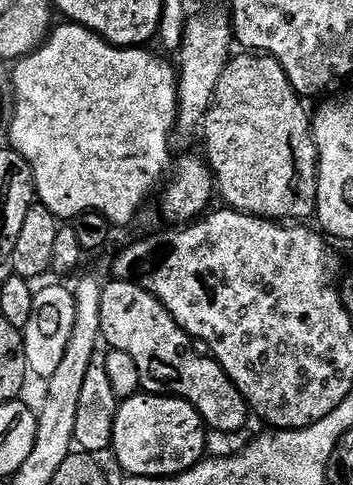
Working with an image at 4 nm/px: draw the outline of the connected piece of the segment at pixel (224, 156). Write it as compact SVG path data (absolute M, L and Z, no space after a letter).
M236 55L225 66L221 82L217 82L215 101L201 125L201 137L207 147L205 163L211 169L218 195L219 192L223 195L222 203L236 212L247 212L250 216L261 216L276 222L306 221L306 216L316 215L315 199L319 181L319 155L311 133L309 108L307 112L303 105L306 103L272 56L243 55L247 56Z

